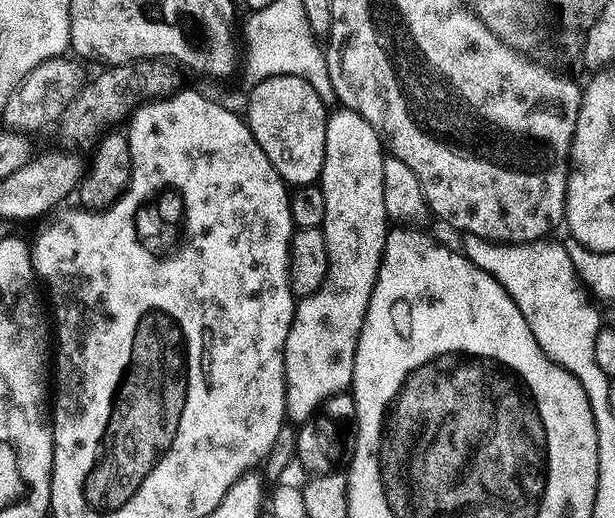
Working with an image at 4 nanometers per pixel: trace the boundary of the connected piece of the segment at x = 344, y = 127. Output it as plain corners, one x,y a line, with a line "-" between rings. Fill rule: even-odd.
344,106
333,111
328,113
325,122
325,157
319,181
326,207
320,229
325,236
329,255
327,278
323,278
323,286
319,286
315,294
302,296
296,301
291,330
285,343
285,415
290,421
296,422
312,420
320,409
317,407
324,400
340,392
350,391
357,339
365,321
367,306
371,302
375,278
379,274
381,255
385,249
385,233
391,227
383,206
383,162
387,159
387,152
381,137
358,112

